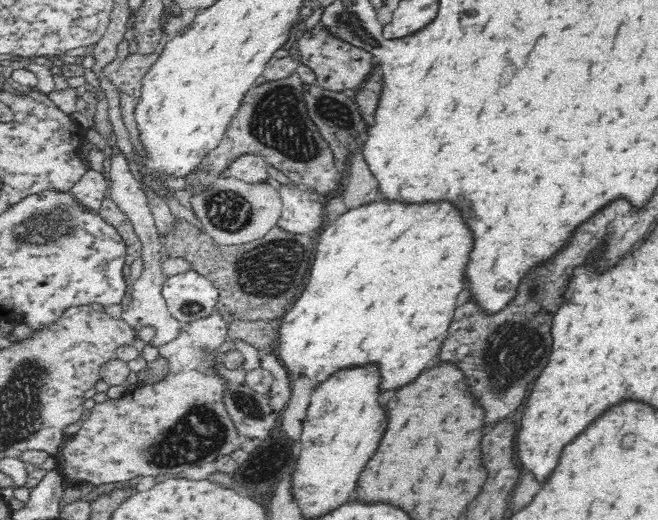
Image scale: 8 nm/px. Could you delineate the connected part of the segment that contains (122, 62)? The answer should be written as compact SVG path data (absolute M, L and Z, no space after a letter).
M138 51L135 54L128 54L125 58L116 56L114 60L102 66L103 75L122 92L139 98L142 94L142 77L158 56L155 51L148 54Z

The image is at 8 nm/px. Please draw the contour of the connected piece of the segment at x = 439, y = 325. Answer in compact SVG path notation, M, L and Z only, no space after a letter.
M378 202L378 204L361 206L349 211L344 216L340 216L338 220L323 225L316 234L316 258L314 258L316 262L312 264L304 292L300 293L298 300L292 304L292 308L286 310L280 320L274 323L277 338L273 347L278 352L278 357L276 357L278 362L286 369L289 382L292 384L300 377L308 378L312 393L321 387L322 382L326 382L328 378L332 378L334 374L338 374L342 370L374 366L374 368L378 368L378 374L380 374L378 390L384 394L384 392L400 390L400 388L412 384L428 368L428 362L434 360L436 354L440 352L442 342L446 338L446 330L448 330L452 316L454 316L456 298L462 292L462 276L464 276L468 252L470 252L470 232L464 226L458 212L448 204L428 204L428 206L410 208L410 206L402 206L402 204L392 206L392 204L386 204L386 202Z

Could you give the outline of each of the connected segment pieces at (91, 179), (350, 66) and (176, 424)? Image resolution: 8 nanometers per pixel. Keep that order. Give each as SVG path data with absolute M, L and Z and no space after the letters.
M90 170L82 176L82 180L74 188L69 190L69 194L80 205L83 212L94 214L99 212L102 201L106 199L108 188L106 175Z
M318 22L311 30L306 31L303 36L300 36L297 41L299 54L302 56L300 64L309 66L314 70L317 76L317 84L326 90L340 90L350 88L356 90L364 81L364 78L371 72L371 69L376 64L374 56L367 50L354 46L351 42L340 38L334 34L323 22Z
M214 310L194 322L183 323L174 340L163 344L159 354L169 362L169 374L166 379L144 387L135 386L120 399L108 399L98 403L80 422L80 430L70 438L66 438L59 458L59 468L71 483L90 482L99 485L109 482L126 481L137 476L148 474L166 474L166 472L182 472L188 466L200 466L204 462L212 462L224 454L240 448L244 435L238 433L228 411L222 402L222 379L210 377L208 367L202 358L208 358L214 348L218 348L227 336L227 320L219 310Z

